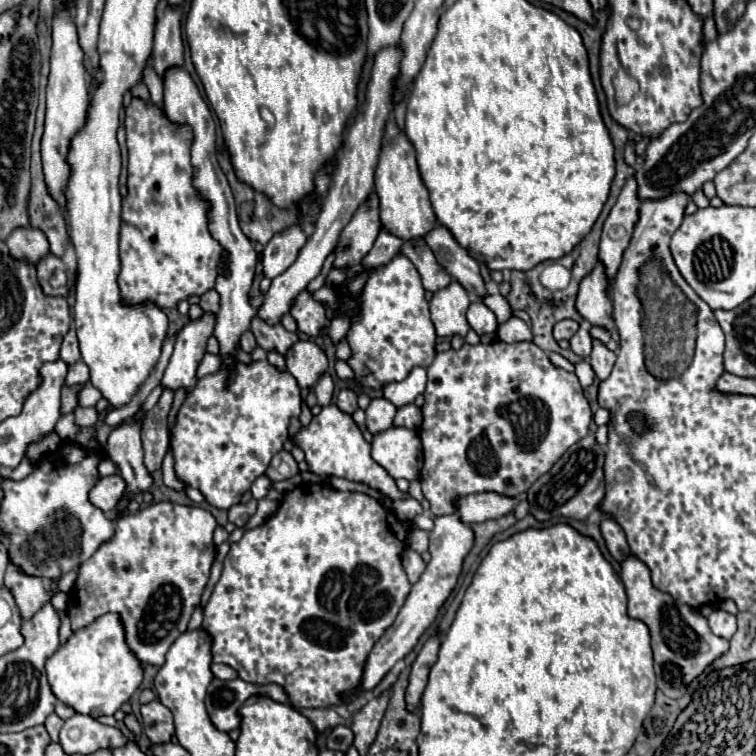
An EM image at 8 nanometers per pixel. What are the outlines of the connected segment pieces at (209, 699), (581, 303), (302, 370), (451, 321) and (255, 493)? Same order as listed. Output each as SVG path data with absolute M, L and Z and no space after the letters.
M214 679L206 695L206 711L212 725L224 733L236 729L240 725L240 717L238 717L240 703L244 703L248 695L268 695L278 703L288 703L286 691L276 683L254 685L242 679L234 679L234 681Z
M602 261L594 265L594 269L580 281L576 311L584 321L596 327L604 327L614 333L616 325L612 319L612 297L610 297L610 277L606 275L606 267Z
M298 341L286 353L286 369L296 377L300 387L314 387L316 379L328 371L328 361L314 341Z
M450 281L448 287L434 293L430 301L430 317L438 337L466 335L470 325L466 321L466 309L470 305L466 289L458 281Z
M262 475L262 477L258 477L254 483L252 483L252 497L254 499L264 499L266 495L268 495L268 491L272 489L272 481L266 477L266 475Z

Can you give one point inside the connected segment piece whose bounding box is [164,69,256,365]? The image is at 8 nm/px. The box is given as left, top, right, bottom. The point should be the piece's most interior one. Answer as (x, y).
(183, 105)

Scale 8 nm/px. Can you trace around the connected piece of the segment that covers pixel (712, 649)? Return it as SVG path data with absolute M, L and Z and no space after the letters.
M628 555L622 561L620 579L626 587L628 595L628 615L640 619L648 625L652 637L652 651L654 651L654 673L658 689L670 697L680 699L688 685L708 667L714 659L728 653L730 643L722 637L716 637L710 627L708 619L700 615L700 611L688 607L686 603L676 601L672 595L658 591L650 581L650 569L634 555Z

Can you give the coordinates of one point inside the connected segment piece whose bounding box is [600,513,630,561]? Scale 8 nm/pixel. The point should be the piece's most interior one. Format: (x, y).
(615, 539)

